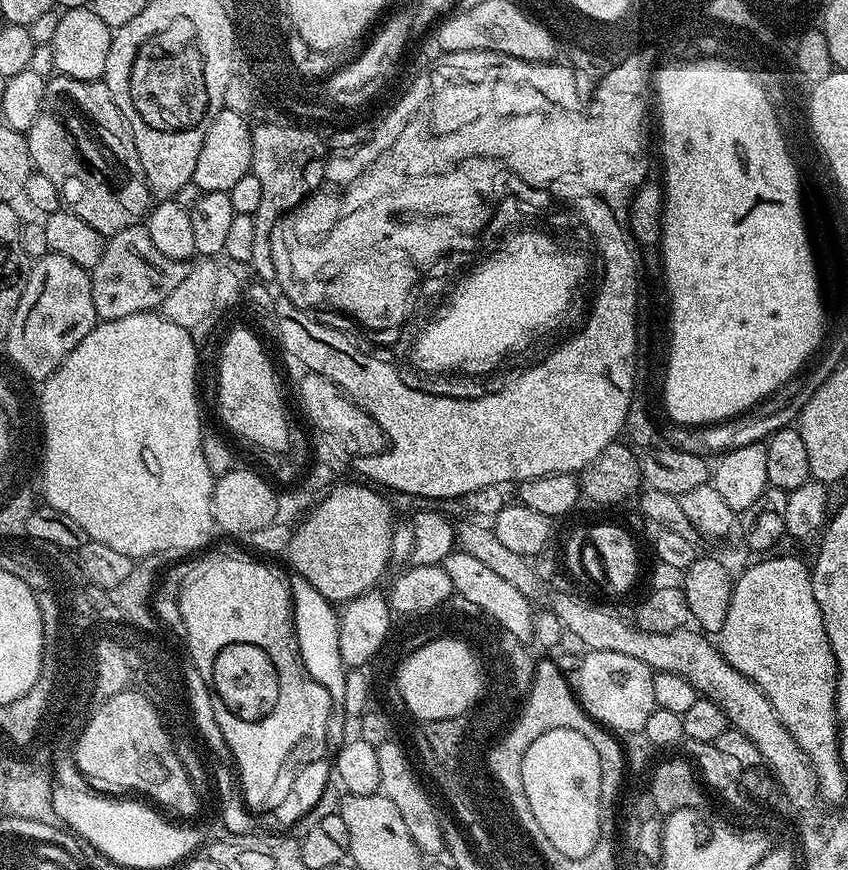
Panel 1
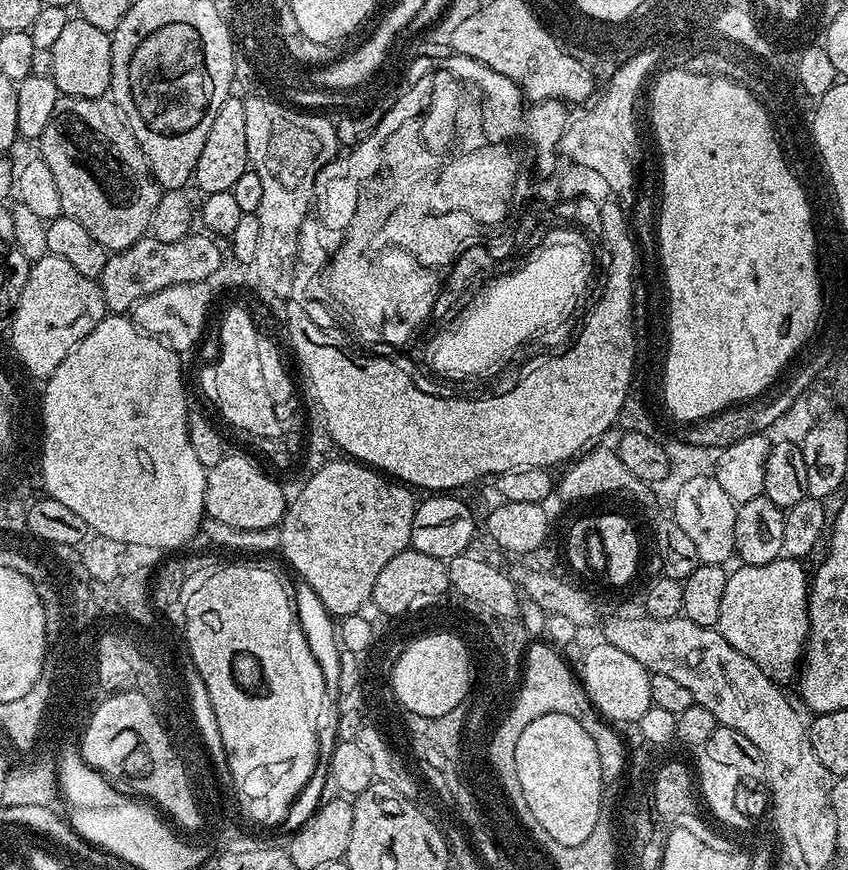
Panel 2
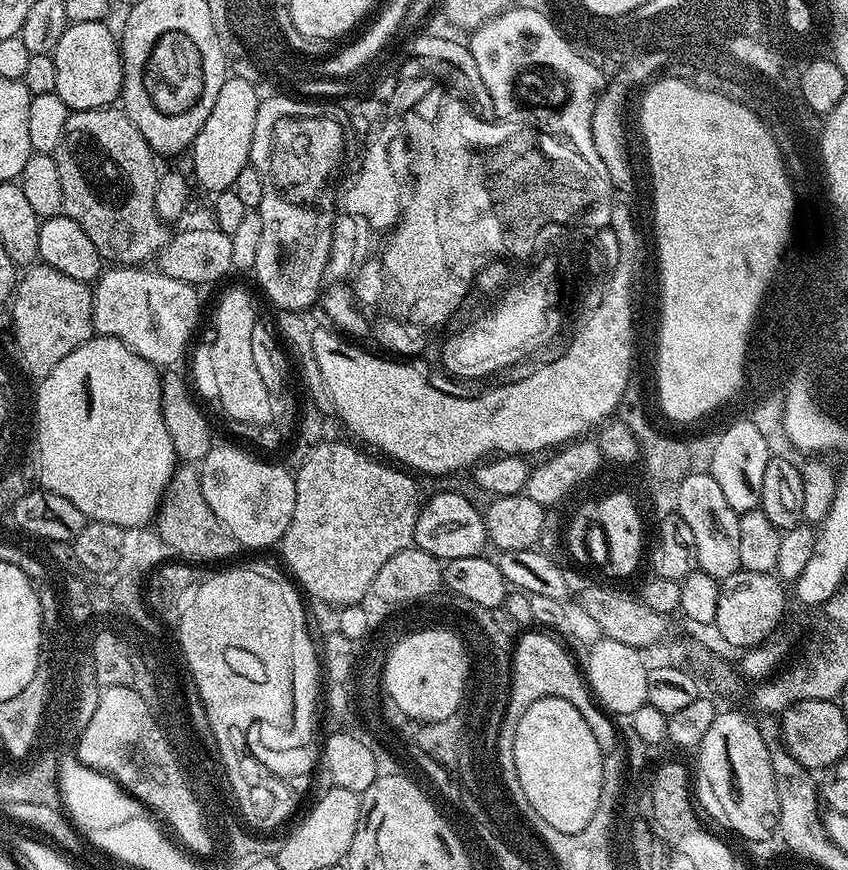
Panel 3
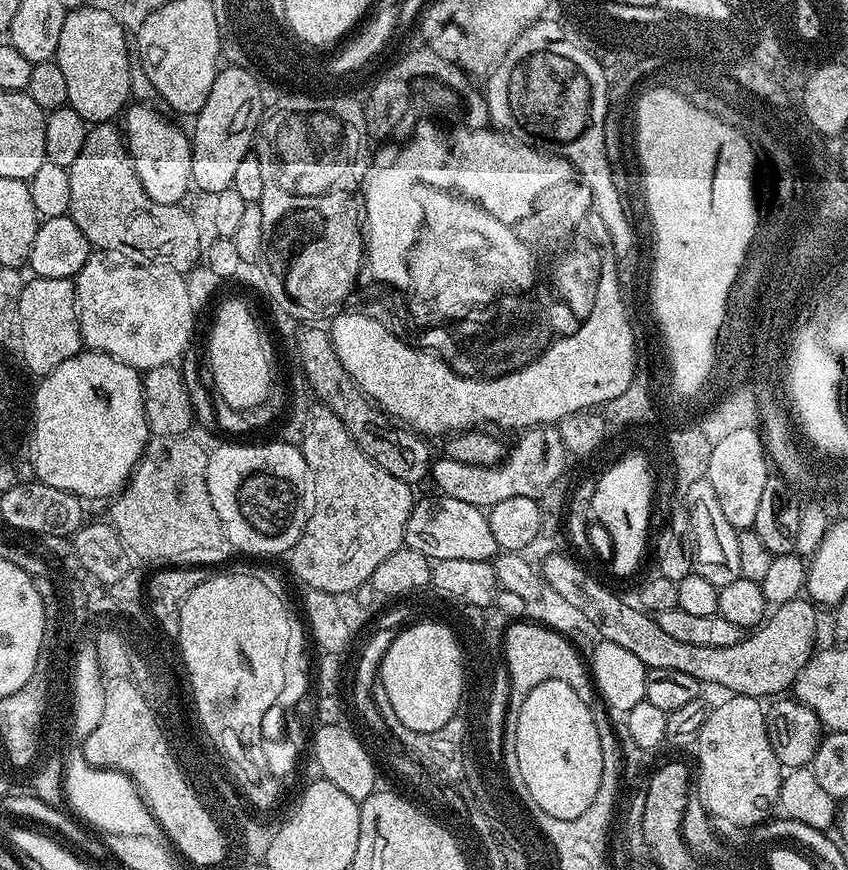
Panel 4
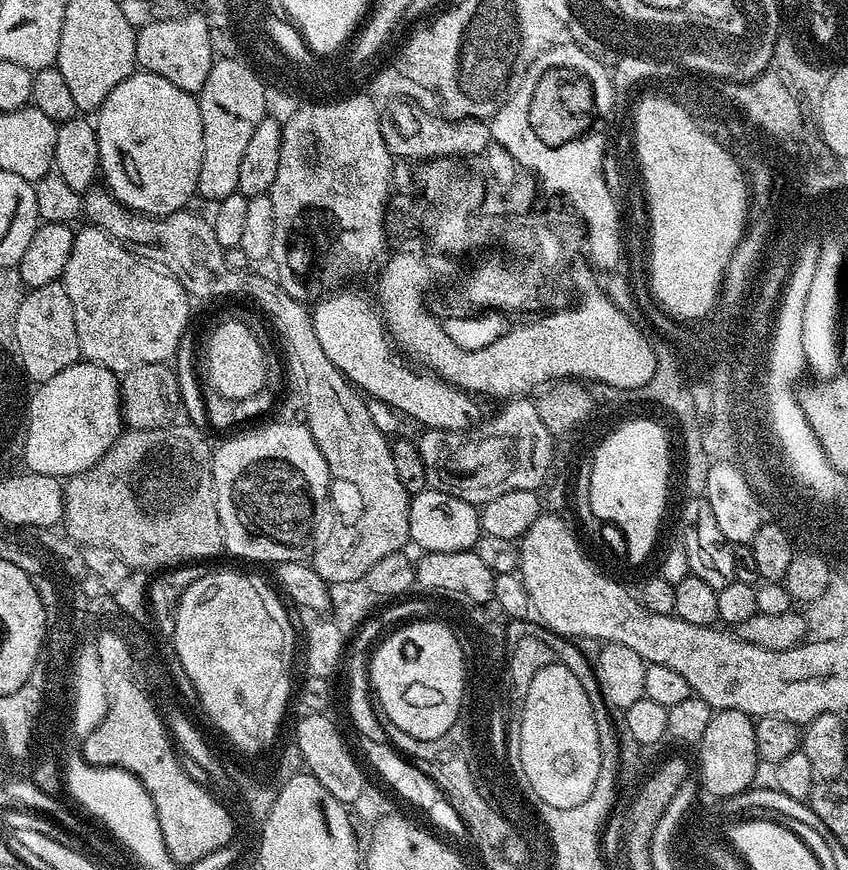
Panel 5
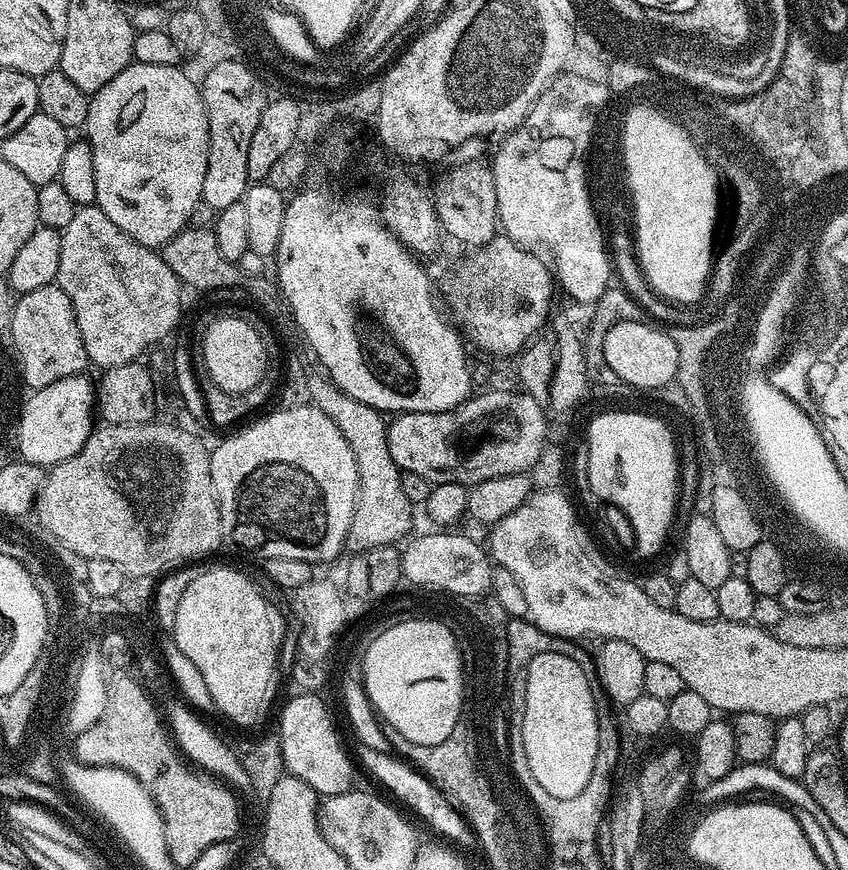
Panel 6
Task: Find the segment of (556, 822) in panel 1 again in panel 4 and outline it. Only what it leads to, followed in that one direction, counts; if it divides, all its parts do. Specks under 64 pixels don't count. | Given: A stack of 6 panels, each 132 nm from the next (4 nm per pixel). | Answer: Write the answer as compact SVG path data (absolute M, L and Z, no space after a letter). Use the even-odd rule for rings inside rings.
M547 680L526 695L522 710L518 710L516 757L518 770L522 770L522 781L526 782L531 797L546 810L546 814L567 820L586 814L602 782L602 746L599 744L598 726L594 726L594 718L586 702L582 702L579 691L569 681Z

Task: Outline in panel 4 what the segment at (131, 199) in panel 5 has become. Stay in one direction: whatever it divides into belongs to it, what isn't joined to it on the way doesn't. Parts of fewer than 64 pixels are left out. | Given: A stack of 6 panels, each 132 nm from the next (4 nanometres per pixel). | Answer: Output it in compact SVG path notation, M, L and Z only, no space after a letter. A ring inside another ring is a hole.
M134 104L123 113L122 131L128 153L134 162L134 170L138 174L138 182L142 182L142 190L146 190L146 194L150 194L154 202L181 203L183 196L193 187L192 142L189 133L164 120L162 113L155 112L144 104Z

